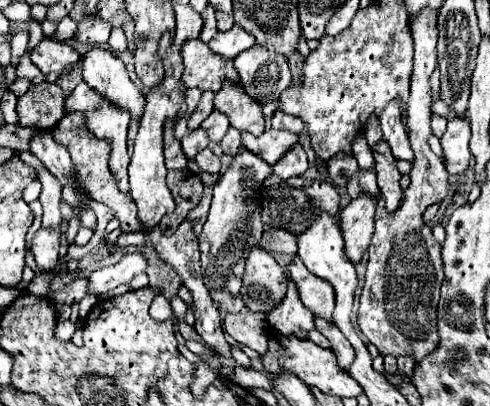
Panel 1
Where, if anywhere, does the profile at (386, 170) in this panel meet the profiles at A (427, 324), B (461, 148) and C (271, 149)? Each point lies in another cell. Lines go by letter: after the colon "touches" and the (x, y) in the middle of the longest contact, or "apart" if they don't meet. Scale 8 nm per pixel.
A: touches (397, 207)
B: apart
C: apart

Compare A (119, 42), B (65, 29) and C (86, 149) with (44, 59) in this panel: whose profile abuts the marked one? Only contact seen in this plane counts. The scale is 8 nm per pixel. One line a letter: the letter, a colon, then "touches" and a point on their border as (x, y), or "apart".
A: apart
B: touches (56, 40)
C: apart

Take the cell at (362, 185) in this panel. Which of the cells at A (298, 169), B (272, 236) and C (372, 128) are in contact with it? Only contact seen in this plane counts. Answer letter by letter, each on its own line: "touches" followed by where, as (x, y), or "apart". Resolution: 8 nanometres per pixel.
A: apart
B: apart
C: apart

